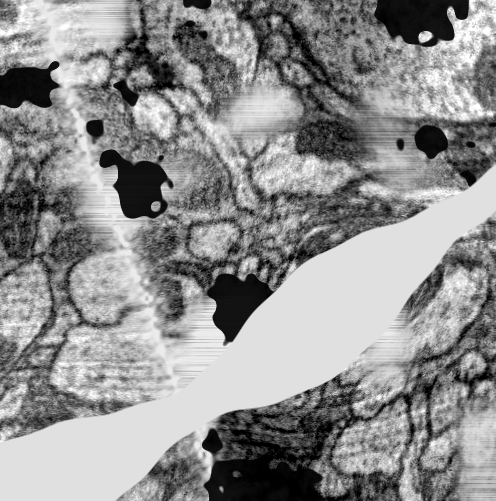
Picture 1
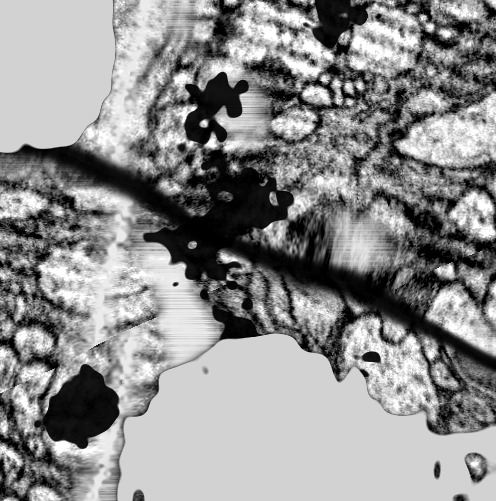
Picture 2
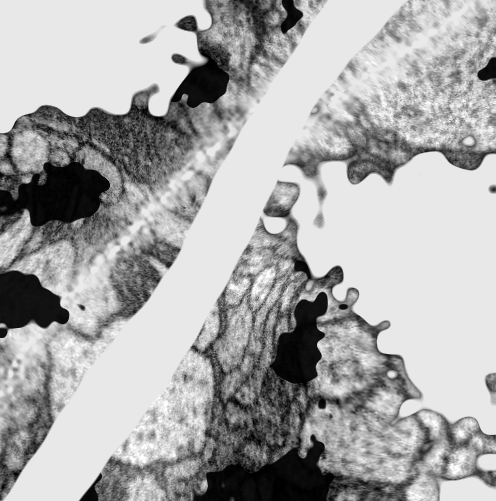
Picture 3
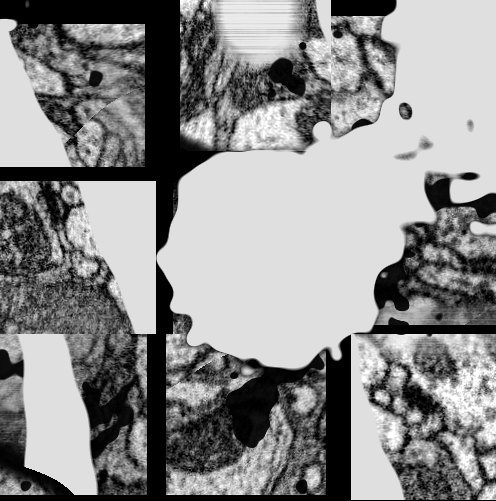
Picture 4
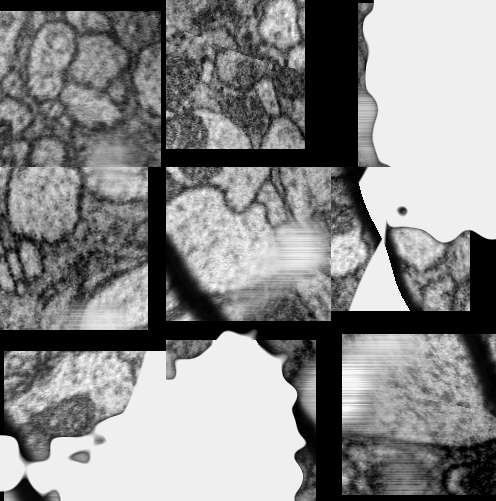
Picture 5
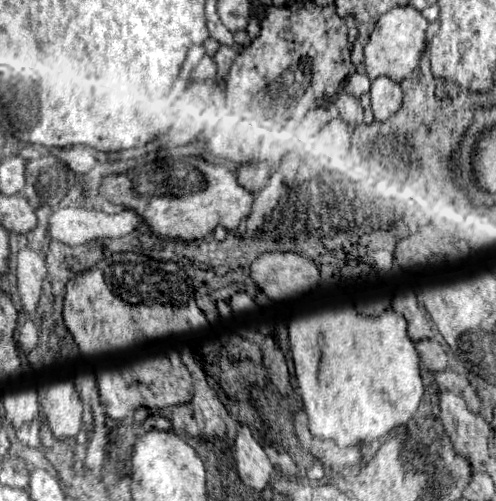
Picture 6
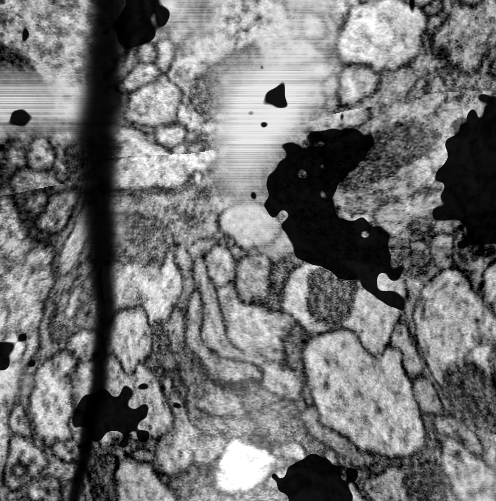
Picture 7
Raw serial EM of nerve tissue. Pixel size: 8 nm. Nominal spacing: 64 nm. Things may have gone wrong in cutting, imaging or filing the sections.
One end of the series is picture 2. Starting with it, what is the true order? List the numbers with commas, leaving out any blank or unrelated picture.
2, 5, 7, 6, 1, 3, 4

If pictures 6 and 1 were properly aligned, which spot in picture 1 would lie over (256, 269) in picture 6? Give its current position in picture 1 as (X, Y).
(242, 235)

